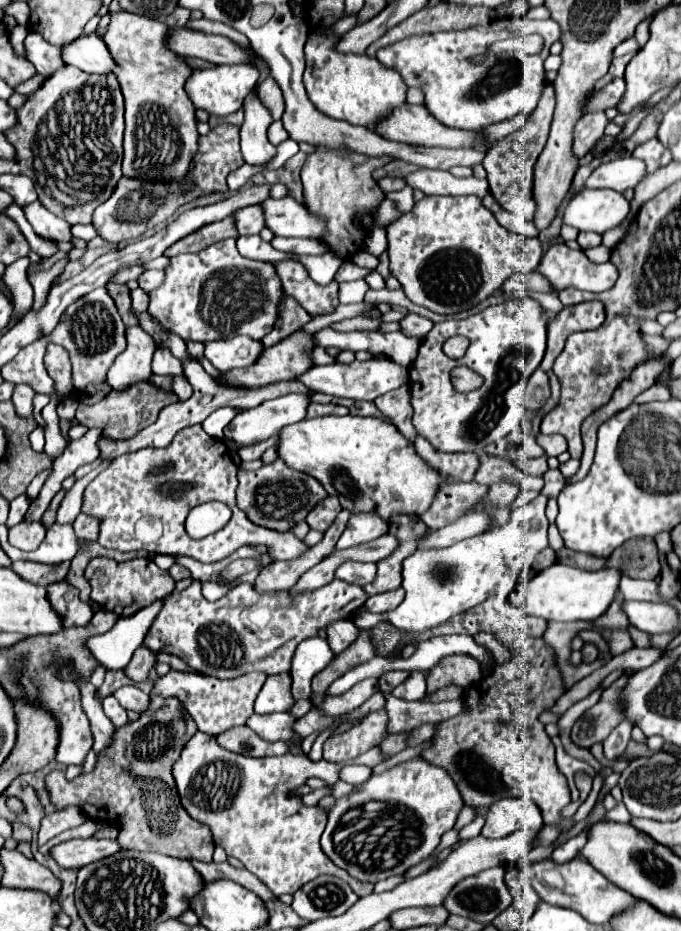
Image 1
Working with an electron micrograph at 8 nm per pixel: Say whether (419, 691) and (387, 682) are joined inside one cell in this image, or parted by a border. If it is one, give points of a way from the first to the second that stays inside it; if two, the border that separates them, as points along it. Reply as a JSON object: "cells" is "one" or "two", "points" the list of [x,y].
{"cells":"two","points":[[391,693],[391,690],[393,690],[395,686],[403,684],[403,682],[405,682],[405,680],[409,678],[409,674],[411,674],[411,672]]}

